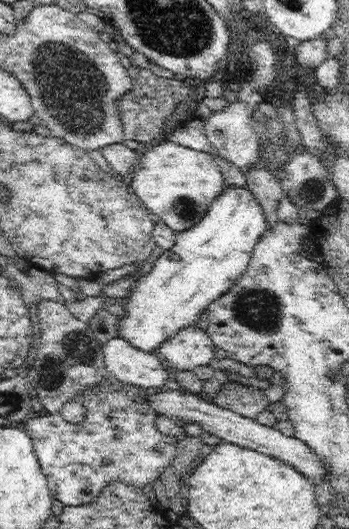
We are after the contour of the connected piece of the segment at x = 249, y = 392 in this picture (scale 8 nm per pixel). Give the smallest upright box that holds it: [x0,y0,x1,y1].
[213,381,267,418]

